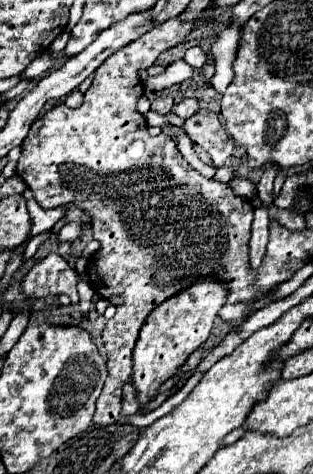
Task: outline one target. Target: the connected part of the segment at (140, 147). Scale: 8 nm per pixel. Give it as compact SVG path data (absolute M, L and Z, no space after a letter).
M177 16L171 22L167 20L167 24L153 26L147 34L143 34L135 42L131 42L125 48L121 48L119 52L115 52L115 56L109 56L105 60L105 64L101 64L99 70L95 70L93 84L85 92L85 100L83 100L81 108L73 110L73 108L67 108L65 104L59 104L59 106L51 108L49 112L45 112L41 118L37 118L33 122L27 138L21 144L21 158L19 158L19 164L17 164L17 176L33 190L33 196L35 196L37 204L41 208L57 208L57 206L63 206L63 204L75 204L77 208L81 208L89 216L91 232L93 232L93 238L99 242L99 250L89 258L87 276L89 276L89 282L95 288L95 292L117 306L117 314L111 320L107 320L107 324L103 328L103 334L101 334L103 336L105 350L107 350L107 372L109 372L109 376L107 376L105 386L103 386L103 392L101 392L101 396L97 400L97 410L95 410L95 416L93 416L93 422L95 424L115 424L121 418L121 388L123 388L123 384L127 384L131 380L131 364L133 364L131 362L131 354L133 354L131 348L135 346L135 340L139 336L139 330L141 330L147 314L151 314L151 310L157 308L163 300L167 300L171 296L177 296L179 290L183 292L185 288L189 288L193 284L195 276L215 276L215 280L223 280L223 284L227 286L227 238L237 238L237 226L247 226L247 232L243 232L243 274L245 274L245 270L250 270L248 262L249 240L254 210L250 201L241 196L237 196L229 188L229 184L221 184L221 182L217 182L213 178L205 178L195 168L191 168L187 164L187 160L181 156L181 152L177 148L177 140L169 138L163 132L159 136L155 136L155 138L149 136L149 132L147 132L147 120L145 120L143 114L137 112L137 100L143 94L143 86L141 86L141 80L139 80L139 72L141 70L147 70L149 66L153 66L155 60L157 60L157 56L161 54L161 50L167 50L167 48L177 46L179 42L183 42L185 36L193 30L193 26L195 26L195 22L187 22L185 24L185 22L181 22L181 16Z

